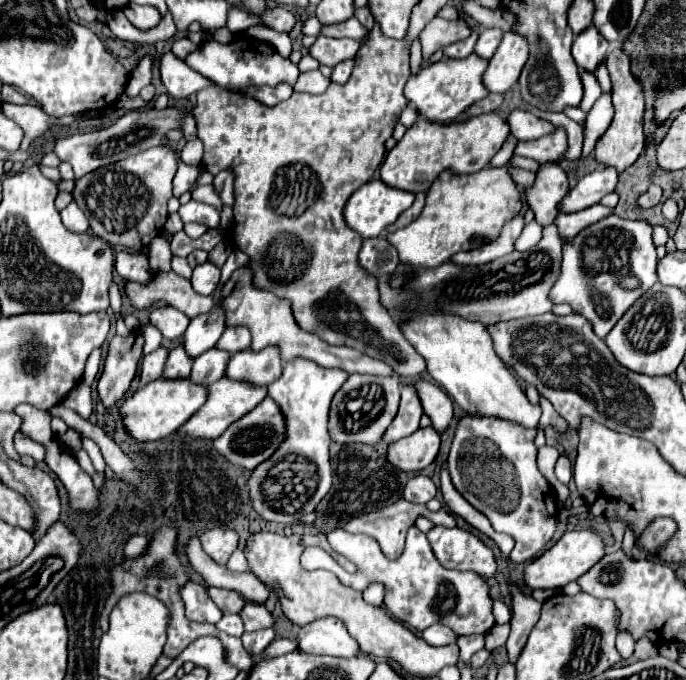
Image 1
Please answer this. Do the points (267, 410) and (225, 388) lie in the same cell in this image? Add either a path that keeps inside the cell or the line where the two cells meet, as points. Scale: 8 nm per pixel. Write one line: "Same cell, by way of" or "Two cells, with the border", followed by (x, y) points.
Two cells, with the border (214, 439), (222, 436), (222, 433), (233, 422), (240, 420), (268, 397)

